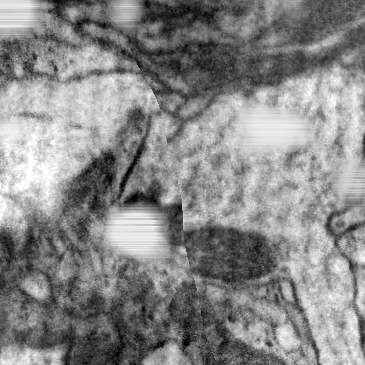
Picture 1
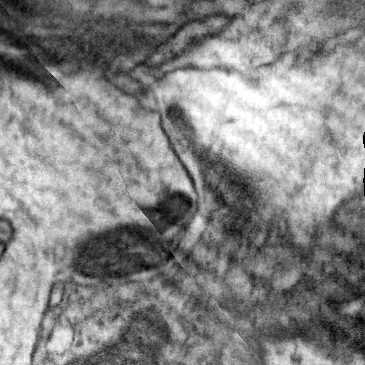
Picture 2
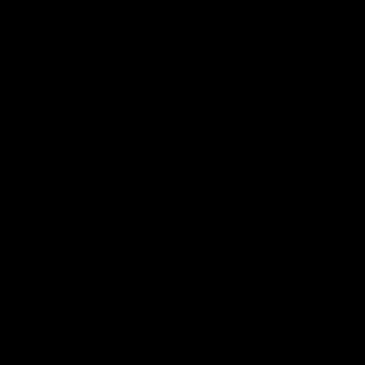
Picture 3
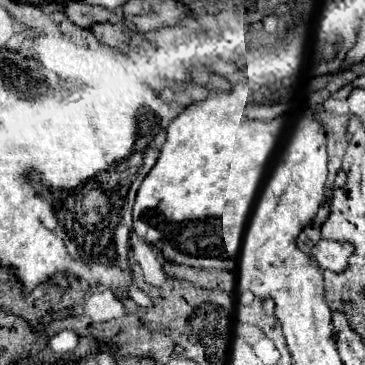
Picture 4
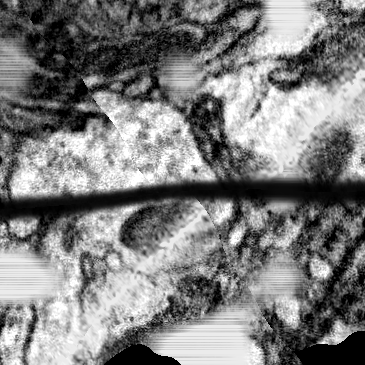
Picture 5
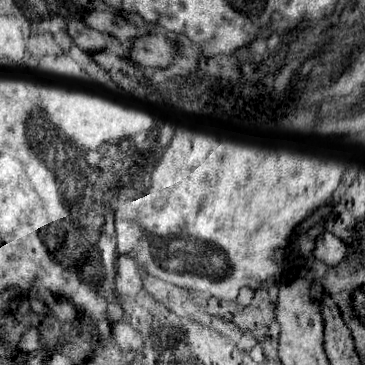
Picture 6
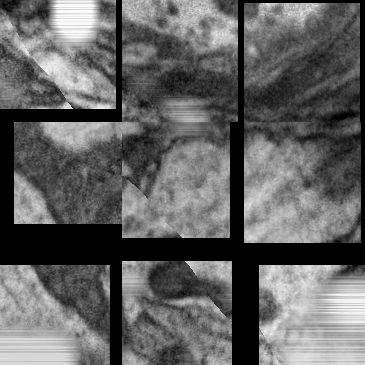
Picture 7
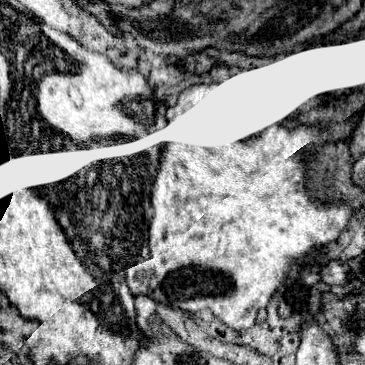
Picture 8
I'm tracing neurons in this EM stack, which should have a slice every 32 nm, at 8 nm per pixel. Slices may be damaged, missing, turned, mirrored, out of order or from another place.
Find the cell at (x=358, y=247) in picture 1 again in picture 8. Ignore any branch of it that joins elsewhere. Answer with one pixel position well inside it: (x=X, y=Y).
(x=332, y=274)

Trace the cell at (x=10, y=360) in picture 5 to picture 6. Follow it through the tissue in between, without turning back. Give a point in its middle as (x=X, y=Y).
(x=338, y=347)

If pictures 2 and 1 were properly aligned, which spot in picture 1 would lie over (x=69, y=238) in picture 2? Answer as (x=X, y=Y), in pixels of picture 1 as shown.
(x=271, y=237)

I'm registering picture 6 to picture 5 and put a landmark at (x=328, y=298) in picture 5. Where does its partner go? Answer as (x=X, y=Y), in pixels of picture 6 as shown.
(x=20, y=364)

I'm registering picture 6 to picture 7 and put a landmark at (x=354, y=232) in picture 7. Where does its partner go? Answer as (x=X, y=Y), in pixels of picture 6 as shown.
(x=333, y=193)

